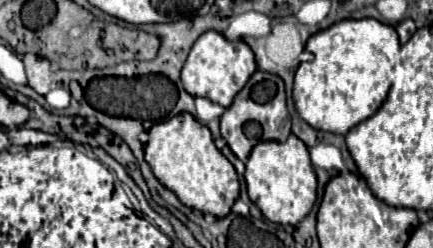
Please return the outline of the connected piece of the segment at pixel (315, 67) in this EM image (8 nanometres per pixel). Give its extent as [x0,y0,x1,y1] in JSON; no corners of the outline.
[295,18,403,134]

